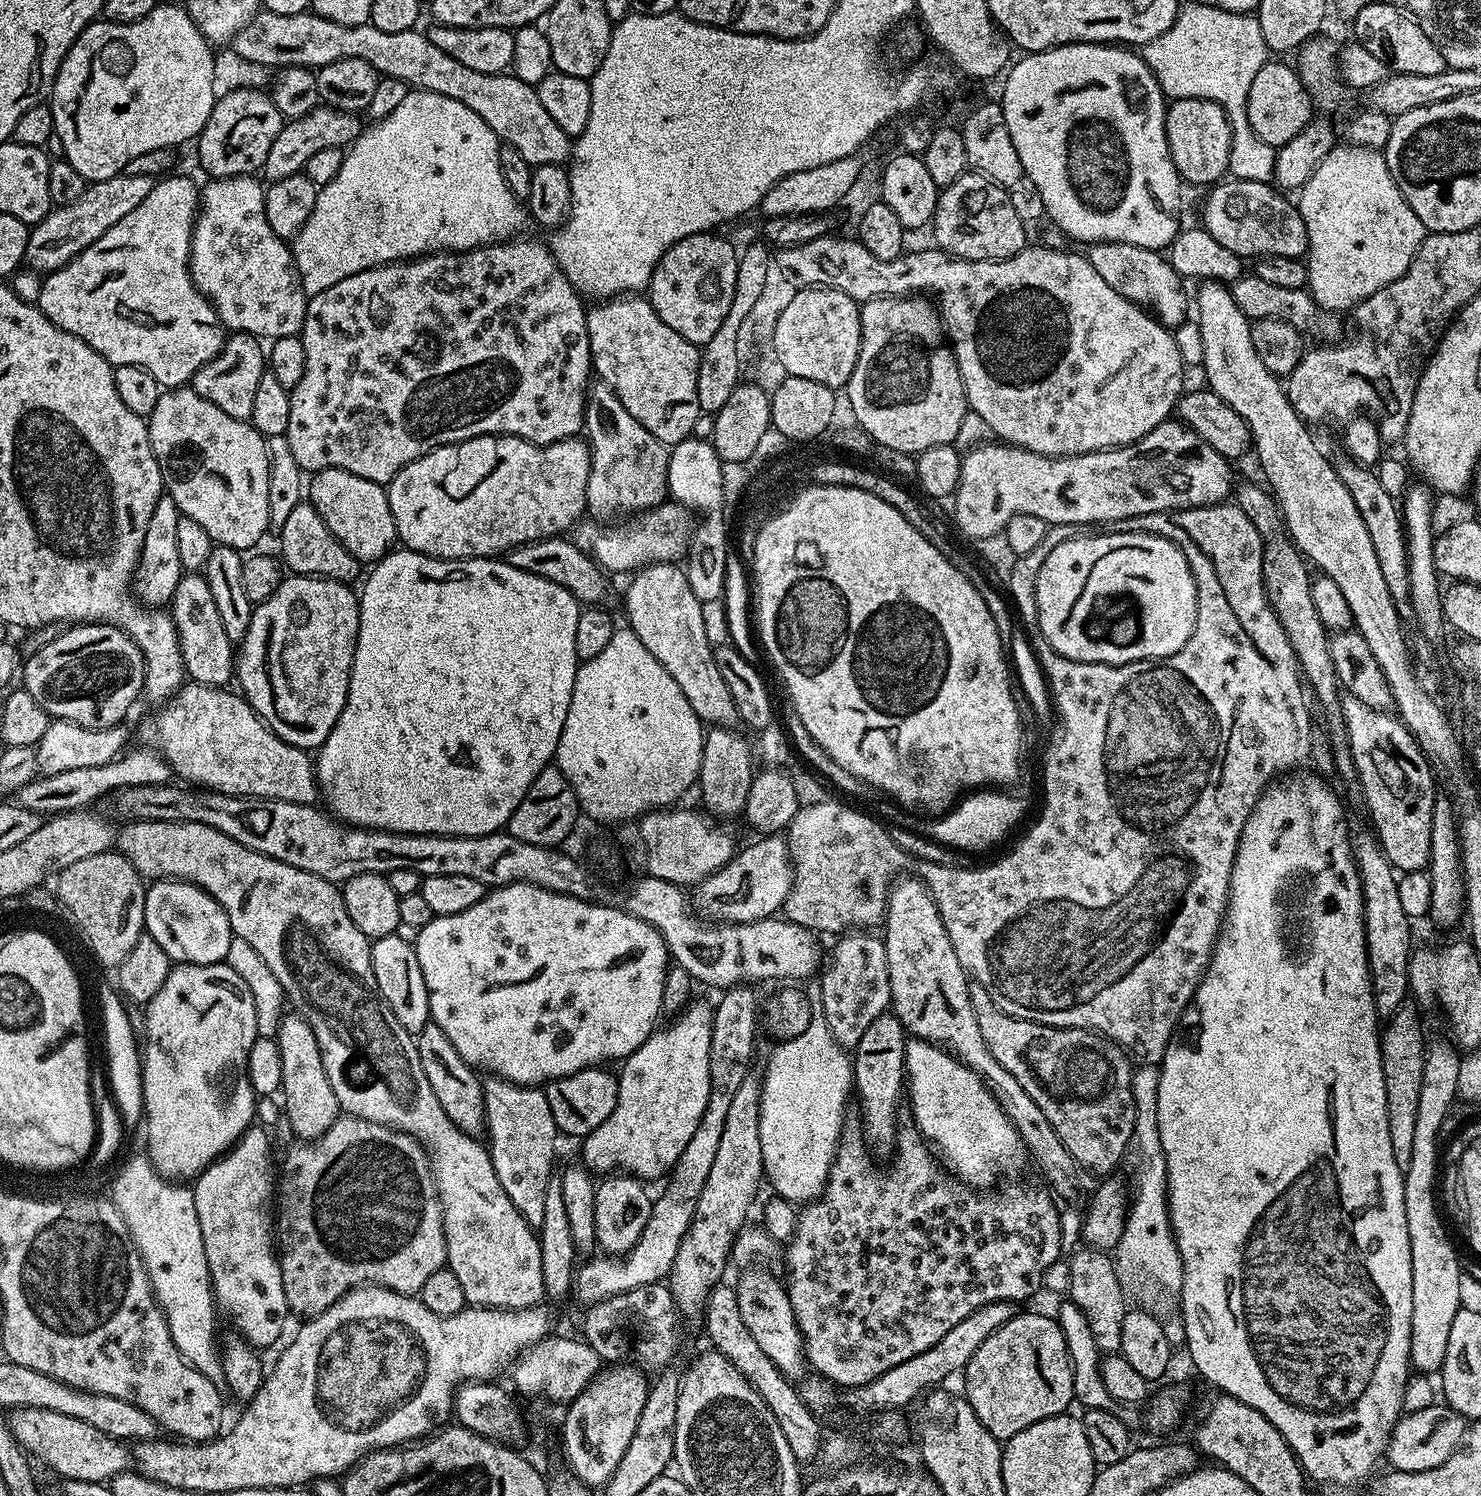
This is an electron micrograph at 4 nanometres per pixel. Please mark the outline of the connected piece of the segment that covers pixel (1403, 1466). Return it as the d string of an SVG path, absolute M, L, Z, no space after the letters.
M1444 1402L1426 1406L1426 1410L1401 1415L1388 1438L1386 1460L1389 1460L1391 1467L1398 1472L1434 1470L1434 1466L1442 1466L1442 1462L1446 1462L1446 1458L1454 1454L1456 1447L1464 1440L1465 1431L1465 1417Z

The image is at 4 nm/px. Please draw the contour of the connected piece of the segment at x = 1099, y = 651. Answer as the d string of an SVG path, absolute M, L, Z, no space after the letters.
M1111 532L1105 536L1097 534L1090 538L1074 538L1062 542L1062 546L1055 548L1046 558L1046 562L1042 562L1042 570L1038 573L1036 597L1038 598L1038 626L1046 642L1050 642L1050 646L1054 646L1058 654L1074 662L1129 664L1139 660L1160 660L1163 656L1173 656L1175 652L1182 650L1182 646L1186 646L1190 634L1194 634L1194 626L1198 618L1198 590L1186 554L1182 554L1182 550L1174 542L1149 532Z

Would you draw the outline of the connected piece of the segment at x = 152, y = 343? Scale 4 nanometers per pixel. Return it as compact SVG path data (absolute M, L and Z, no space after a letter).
M168 174L163 178L157 179L154 190L150 190L150 194L146 194L146 199L135 210L130 210L130 214L126 214L126 218L122 218L122 222L118 222L118 226L110 226L110 230L106 230L106 234L102 234L102 238L98 238L98 242L86 246L86 250L82 250L82 254L75 256L66 266L62 266L56 272L47 273L43 277L44 285L42 286L42 294L40 295L40 303L38 305L46 314L46 318L50 318L50 322L54 322L62 330L82 338L82 342L86 342L94 351L102 354L102 358L106 358L109 364L113 366L118 364L138 366L142 370L154 374L154 378L159 382L161 389L164 390L187 385L191 381L192 375L199 368L206 366L220 353L226 339L224 325L220 323L218 314L212 309L212 303L194 286L192 275L188 269L192 231L200 211L201 189L198 187L198 184L196 188L195 182L188 176L172 175Z

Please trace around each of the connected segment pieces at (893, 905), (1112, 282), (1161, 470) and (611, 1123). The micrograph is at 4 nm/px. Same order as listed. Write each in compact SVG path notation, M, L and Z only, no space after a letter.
M908 874L897 879L888 889L888 911L884 913L883 928L886 962L890 966L891 1011L913 1037L928 1040L937 1046L943 1045L988 1083L1014 1122L1027 1151L1031 1157L1033 1154L1041 1172L1048 1178L1047 1187L1061 1201L1078 1199L1081 1169L1070 1150L1062 1146L1054 1126L1050 1126L1038 1102L1034 1102L1034 1098L1018 1086L1018 1078L1014 1078L1010 1070L998 1066L998 1058L990 1054L990 1046L986 1046L986 1038L982 1038L982 1029L978 1027L978 1018L970 1002L970 977L964 971L962 962L958 962L958 954L954 954L950 934L946 934L946 926L942 922L942 914L938 914L934 898L915 875Z
M1098 242L1097 244L1087 245L1086 255L1090 266L1098 270L1098 275L1106 281L1113 290L1118 290L1122 298L1126 298L1131 304L1138 304L1155 316L1165 328L1175 330L1185 323L1186 316L1184 311L1189 311L1190 300L1184 297L1185 281L1178 275L1173 268L1168 265L1167 259L1159 251L1143 248L1142 246L1130 246L1126 242Z
M1169 418L1160 424L1150 434L1146 434L1138 442L1128 444L1125 448L1109 448L1106 452L1091 452L1090 454L1078 454L1077 456L1043 456L1037 452L1031 452L1025 448L1018 448L1015 444L1006 444L1003 442L992 442L996 444L980 444L977 448L972 448L967 453L963 453L960 462L960 481L954 493L956 500L956 524L960 527L960 532L964 536L969 536L972 540L991 541L999 537L1008 523L1016 516L1033 516L1042 518L1049 524L1095 524L1097 526L1108 524L1111 520L1121 520L1131 516L1141 516L1151 512L1172 512L1176 508L1201 508L1211 504L1223 504L1229 499L1230 493L1234 488L1234 479L1229 461L1214 446L1210 446L1198 434L1194 434L1186 425L1180 423L1179 419Z
M693 999L683 1011L675 1017L673 1024L657 1027L656 1031L638 1046L623 1061L624 1069L618 1072L618 1102L614 1114L594 1129L589 1136L583 1137L584 1157L582 1163L593 1173L612 1174L623 1170L641 1181L656 1180L660 1175L671 1173L679 1156L690 1143L690 1138L702 1122L710 1100L710 1046L713 1005L704 1000Z

